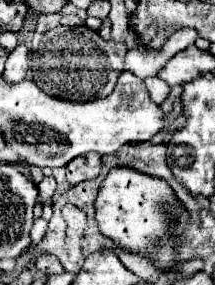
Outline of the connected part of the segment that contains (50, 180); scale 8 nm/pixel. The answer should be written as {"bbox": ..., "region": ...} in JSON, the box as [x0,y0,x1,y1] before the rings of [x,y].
{"bbox":[38,176,56,202],"region":[[[46,176],[40,184],[38,184],[38,190],[40,190],[40,202],[46,202],[52,198],[54,190],[56,190],[56,180],[54,176]]]}

